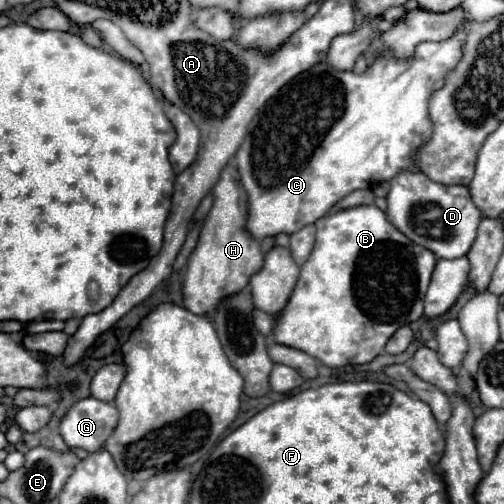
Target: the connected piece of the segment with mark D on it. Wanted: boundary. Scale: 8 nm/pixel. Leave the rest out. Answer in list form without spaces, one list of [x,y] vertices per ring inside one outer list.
[[[402,170],[390,180],[390,192],[386,200],[388,220],[412,242],[432,250],[436,258],[460,258],[468,254],[476,238],[480,212],[474,206],[466,186],[444,186],[432,182],[422,172]]]

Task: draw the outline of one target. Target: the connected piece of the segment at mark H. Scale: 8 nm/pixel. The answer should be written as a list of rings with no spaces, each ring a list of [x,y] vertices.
[[[228,164],[218,184],[214,186],[214,206],[206,216],[204,228],[200,232],[200,240],[196,250],[188,260],[188,270],[184,278],[184,306],[194,314],[212,316],[212,310],[220,304],[220,298],[228,298],[228,294],[238,294],[244,290],[264,264],[264,254],[260,252],[260,242],[254,240],[246,230],[246,192],[240,184],[238,170]]]

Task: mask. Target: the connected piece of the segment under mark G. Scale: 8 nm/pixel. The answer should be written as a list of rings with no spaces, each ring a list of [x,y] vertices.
[[[88,396],[88,398],[76,402],[68,410],[68,414],[62,418],[62,422],[60,422],[60,434],[62,434],[64,442],[70,448],[84,448],[88,452],[94,452],[112,434],[112,430],[116,428],[116,422],[118,422],[118,410],[116,410],[116,406],[112,402],[102,402],[102,400],[96,400],[96,398]]]

